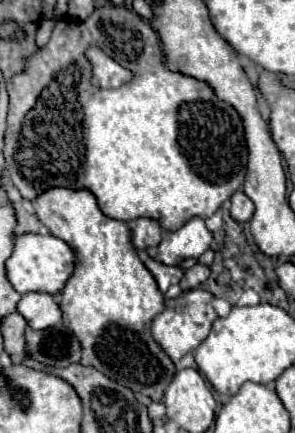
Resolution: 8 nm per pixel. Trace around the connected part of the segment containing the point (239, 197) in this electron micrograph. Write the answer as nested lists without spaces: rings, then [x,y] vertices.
[[[235,191],[233,197],[231,197],[231,209],[229,211],[231,211],[231,217],[235,221],[243,223],[243,221],[249,221],[253,217],[255,205],[243,191]]]

